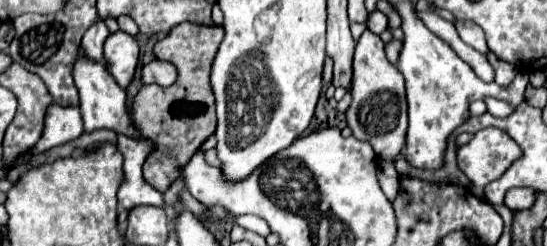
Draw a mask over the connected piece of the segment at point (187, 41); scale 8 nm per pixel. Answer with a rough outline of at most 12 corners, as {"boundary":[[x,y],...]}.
{"boundary":[[180,23],[154,45],[178,67],[144,85],[134,125],[164,193],[216,131],[210,69],[222,27]]}

